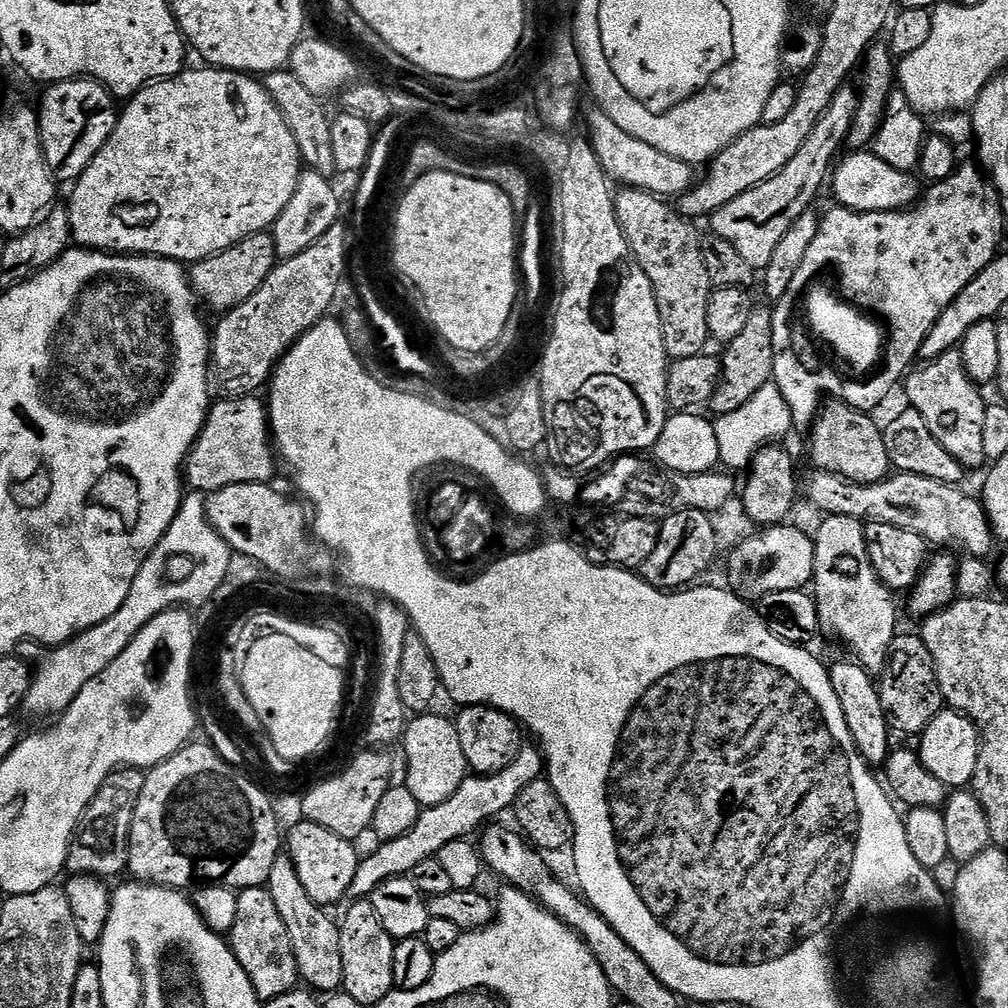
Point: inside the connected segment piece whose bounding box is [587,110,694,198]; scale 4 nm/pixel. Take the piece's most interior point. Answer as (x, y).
(633, 164)

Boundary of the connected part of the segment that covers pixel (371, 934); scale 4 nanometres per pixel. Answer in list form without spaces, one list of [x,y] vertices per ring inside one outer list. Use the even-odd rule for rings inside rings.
[[[357,899],[344,912],[344,917],[339,917],[340,945],[342,946],[342,985],[343,995],[354,998],[362,1006],[374,1006],[382,1002],[382,998],[389,996],[396,988],[394,982],[394,950],[397,941],[386,934],[386,926],[378,918],[378,910],[374,910],[371,899]]]

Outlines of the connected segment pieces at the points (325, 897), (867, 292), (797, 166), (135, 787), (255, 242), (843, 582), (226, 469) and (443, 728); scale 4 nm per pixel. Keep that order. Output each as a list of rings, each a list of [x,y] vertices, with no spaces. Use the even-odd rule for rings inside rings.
[[[301,819],[299,823],[293,826],[289,836],[287,833],[287,855],[291,856],[294,866],[298,870],[298,878],[302,878],[302,886],[306,886],[306,894],[310,894],[312,901],[321,906],[336,904],[343,896],[347,897],[350,893],[350,882],[354,882],[354,870],[358,870],[362,859],[361,853],[356,853],[357,845],[353,841],[326,830],[326,826],[318,826],[306,819]]]
[[[961,163],[950,178],[935,181],[929,187],[932,189],[929,192],[927,189],[917,203],[898,212],[852,212],[849,208],[836,206],[833,212],[823,213],[818,234],[814,242],[810,242],[810,250],[806,250],[806,258],[824,258],[818,262],[810,282],[828,290],[828,296],[832,296],[834,290],[840,290],[841,301],[846,304],[852,305],[860,298],[862,314],[877,316],[886,326],[886,336],[894,336],[894,344],[890,348],[892,354],[884,364],[874,360],[874,364],[870,364],[866,370],[858,370],[850,360],[834,354],[837,350],[810,350],[796,368],[790,368],[792,356],[786,348],[786,322],[792,294],[782,294],[782,298],[775,301],[772,308],[772,378],[782,398],[786,398],[786,406],[790,406],[792,422],[797,429],[808,430],[816,423],[822,407],[820,396],[841,400],[852,408],[873,410],[895,388],[897,391],[898,385],[907,377],[919,357],[922,342],[926,334],[930,334],[930,326],[934,326],[942,310],[946,310],[946,306],[950,306],[950,302],[954,302],[954,298],[958,298],[958,294],[970,286],[974,277],[996,259],[1001,251],[1000,239],[1004,236],[1004,212],[1000,209],[1002,201],[985,173],[975,163],[972,164]]]
[[[855,87],[840,88],[838,94],[834,94],[834,102],[826,106],[826,112],[822,114],[822,118],[818,118],[814,130],[810,130],[806,142],[802,142],[798,154],[794,154],[794,158],[790,158],[790,162],[782,166],[777,176],[746,190],[746,194],[738,194],[734,202],[726,202],[722,210],[712,213],[711,231],[718,238],[726,238],[726,242],[730,242],[730,246],[734,246],[734,250],[738,250],[738,254],[742,254],[742,258],[746,258],[752,268],[764,269],[778,242],[786,235],[786,230],[790,230],[799,216],[813,207],[812,203],[815,202],[820,187],[823,184],[825,187],[833,171],[834,161],[841,155],[840,147],[845,147],[859,101]]]
[[[122,768],[112,772],[86,806],[68,847],[67,871],[73,876],[106,878],[122,873],[128,866],[128,839],[134,822],[134,810],[142,794],[145,773],[138,768]]]
[[[256,232],[240,240],[234,246],[217,252],[204,260],[195,261],[189,269],[189,280],[195,290],[197,299],[215,315],[224,315],[237,308],[262,286],[278,263],[276,247],[271,233]]]
[[[825,515],[820,529],[814,532],[816,542],[816,575],[814,577],[814,599],[820,627],[826,633],[837,636],[842,643],[848,644],[851,655],[857,664],[867,672],[879,674],[888,665],[888,651],[892,640],[898,635],[896,628],[897,597],[878,578],[874,566],[870,562],[870,554],[866,552],[866,534],[864,524],[853,516]]]
[[[256,394],[220,399],[224,400],[211,405],[200,437],[188,453],[182,469],[187,487],[207,494],[222,490],[222,486],[275,481],[278,453],[270,431],[265,401]]]
[[[416,714],[407,721],[404,730],[404,760],[408,763],[406,787],[418,798],[421,809],[444,803],[459,789],[470,769],[462,745],[458,743],[458,730],[451,719],[433,714]]]

